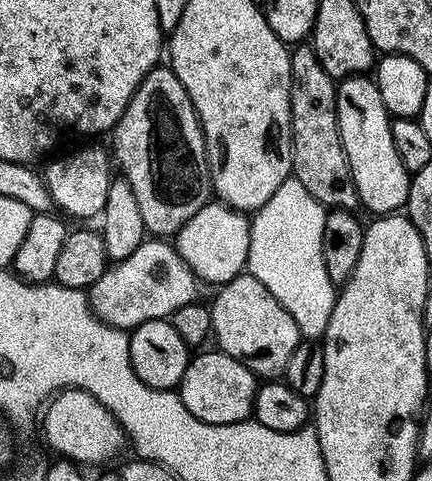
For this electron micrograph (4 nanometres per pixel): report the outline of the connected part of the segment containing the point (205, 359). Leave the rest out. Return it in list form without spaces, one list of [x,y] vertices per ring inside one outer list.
[[[217,348],[210,349],[195,353],[182,377],[180,393],[188,412],[208,424],[247,421],[254,408],[254,394],[258,391],[259,379],[240,360],[223,354]]]

